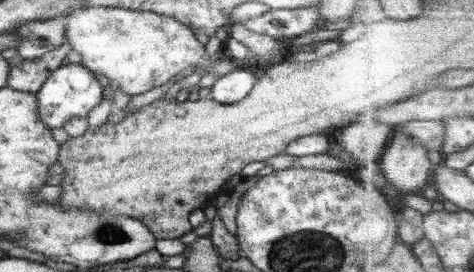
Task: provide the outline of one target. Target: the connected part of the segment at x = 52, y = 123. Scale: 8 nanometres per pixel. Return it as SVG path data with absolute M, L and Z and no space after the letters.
M65 63L54 70L36 92L40 119L50 128L64 128L70 118L87 118L103 98L103 86L88 68L79 63Z

